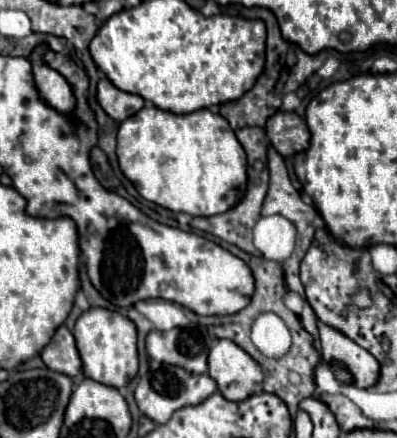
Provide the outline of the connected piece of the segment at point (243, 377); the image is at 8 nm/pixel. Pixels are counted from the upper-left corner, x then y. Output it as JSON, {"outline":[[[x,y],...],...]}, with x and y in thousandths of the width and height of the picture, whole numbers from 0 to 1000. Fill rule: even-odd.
{"outline":[[[547,776],[537,785],[521,854],[547,872],[557,904],[587,918],[637,904],[662,868],[657,836],[582,776]]]}

